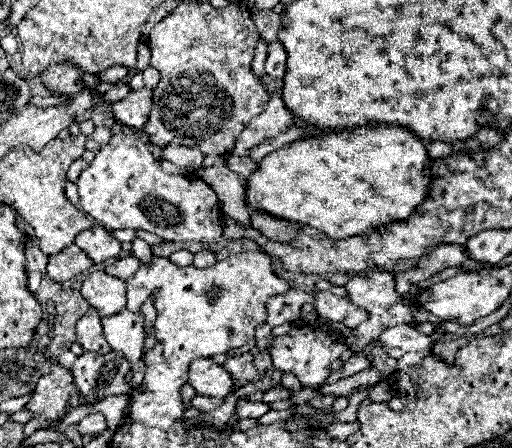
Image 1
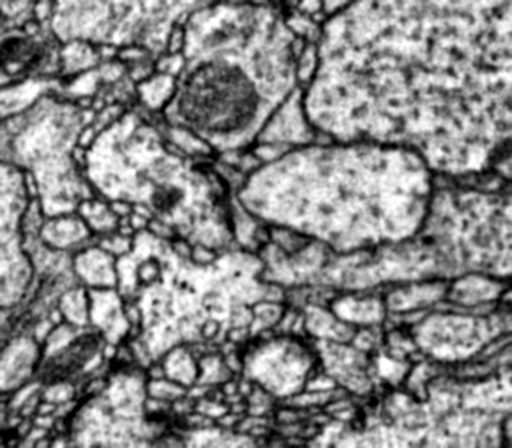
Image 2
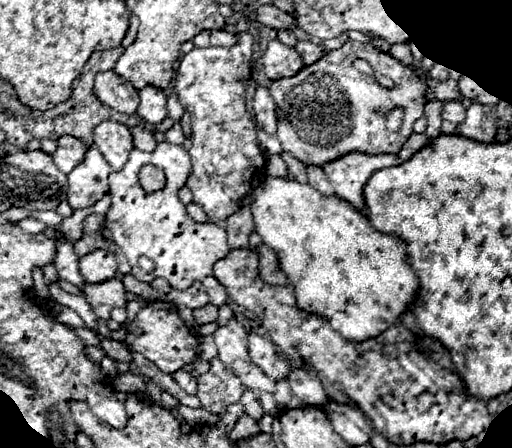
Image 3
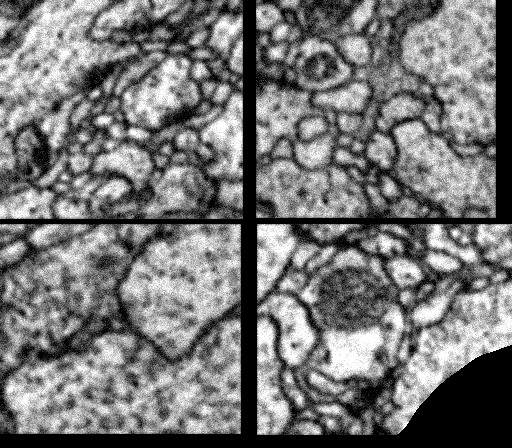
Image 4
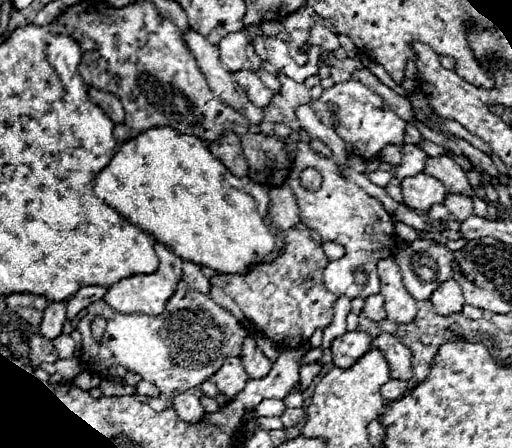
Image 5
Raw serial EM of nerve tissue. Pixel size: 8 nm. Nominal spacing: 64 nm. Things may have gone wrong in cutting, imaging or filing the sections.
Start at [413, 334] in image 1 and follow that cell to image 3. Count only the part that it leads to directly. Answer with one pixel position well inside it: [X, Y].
[246, 428]

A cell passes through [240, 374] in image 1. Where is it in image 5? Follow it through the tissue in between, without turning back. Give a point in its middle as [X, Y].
[443, 167]

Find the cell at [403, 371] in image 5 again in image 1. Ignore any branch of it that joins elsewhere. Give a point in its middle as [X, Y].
[66, 265]

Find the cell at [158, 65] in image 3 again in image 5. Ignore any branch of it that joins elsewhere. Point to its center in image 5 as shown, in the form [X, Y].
[345, 401]

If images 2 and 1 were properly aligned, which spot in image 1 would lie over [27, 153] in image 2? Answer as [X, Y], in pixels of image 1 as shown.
[18, 194]

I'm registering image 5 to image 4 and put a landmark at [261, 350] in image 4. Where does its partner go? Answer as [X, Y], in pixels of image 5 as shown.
[120, 258]

